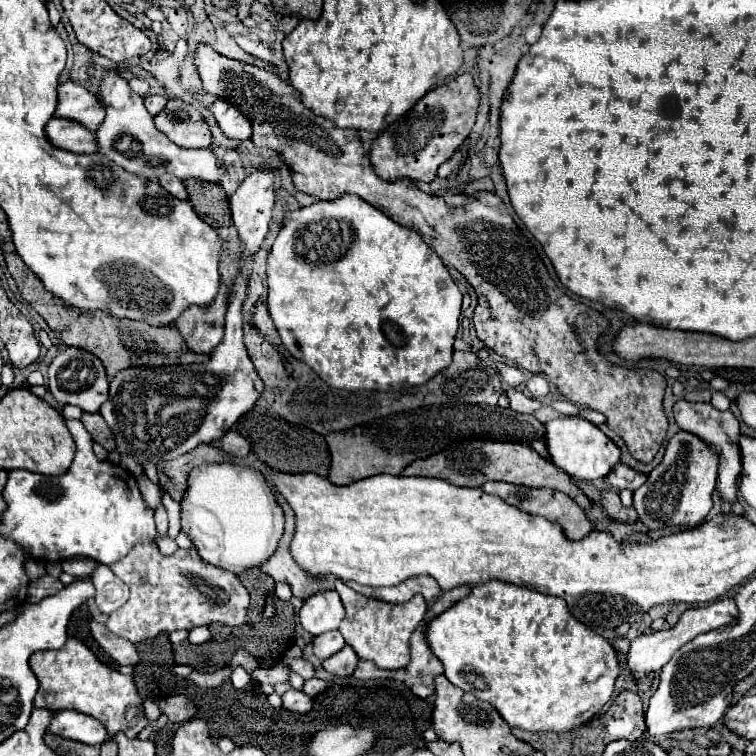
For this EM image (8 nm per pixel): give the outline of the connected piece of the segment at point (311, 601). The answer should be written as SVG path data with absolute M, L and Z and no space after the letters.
M336 591L316 593L304 601L298 617L310 635L320 635L338 629L340 621L344 619L344 605Z

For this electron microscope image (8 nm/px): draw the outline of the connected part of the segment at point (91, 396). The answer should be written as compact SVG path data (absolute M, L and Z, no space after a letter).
M66 347L60 351L48 367L48 389L54 399L62 405L76 405L86 413L98 413L100 405L108 399L108 377L104 371L102 361L80 349L80 347Z

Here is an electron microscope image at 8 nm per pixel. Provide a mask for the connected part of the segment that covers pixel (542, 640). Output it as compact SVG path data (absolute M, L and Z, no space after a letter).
M488 581L488 583L472 587L472 593L468 597L464 597L462 601L458 601L456 605L452 605L442 615L438 615L434 621L428 623L426 639L430 643L432 653L444 663L444 675L448 677L450 683L460 687L462 691L468 691L468 693L472 691L472 695L476 695L476 699L480 699L480 701L488 701L490 705L494 705L498 709L498 713L508 721L510 727L520 727L524 731L558 731L558 733L564 733L564 731L574 731L574 729L578 729L578 725L592 721L602 711L602 707L610 701L610 697L614 693L614 681L620 675L618 653L612 649L612 645L604 637L590 631L584 623L576 621L572 617L572 613L568 613L564 599L542 595L542 593L532 591L532 589L516 587L516 585L502 583L502 581Z

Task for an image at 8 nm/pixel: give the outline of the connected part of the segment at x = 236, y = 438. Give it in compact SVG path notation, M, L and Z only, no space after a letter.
M228 431L220 439L220 447L234 457L246 457L250 453L250 443L238 431Z

